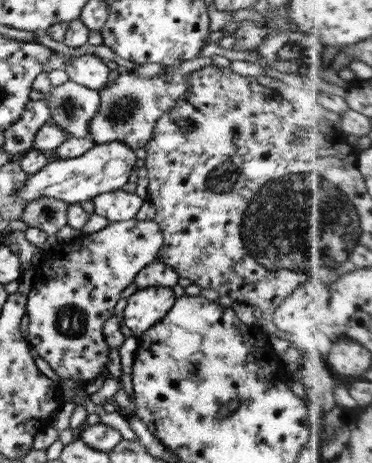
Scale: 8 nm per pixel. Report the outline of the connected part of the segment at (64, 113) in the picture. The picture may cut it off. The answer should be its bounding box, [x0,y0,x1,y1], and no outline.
[46,82,100,138]

